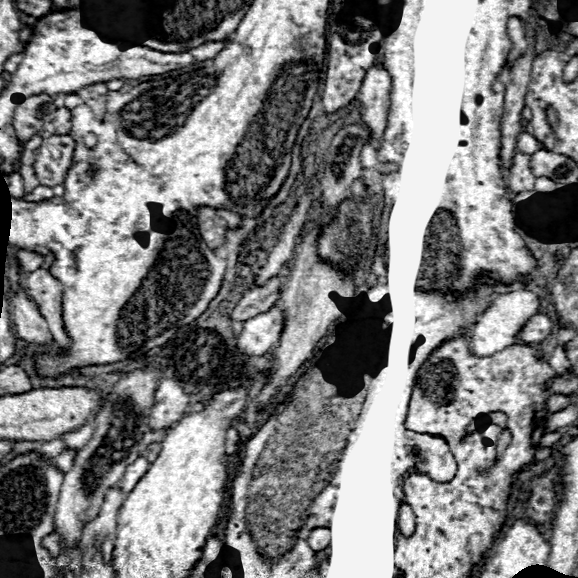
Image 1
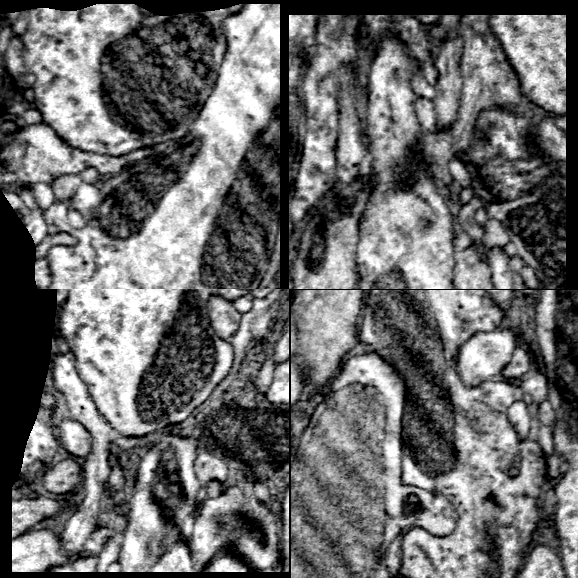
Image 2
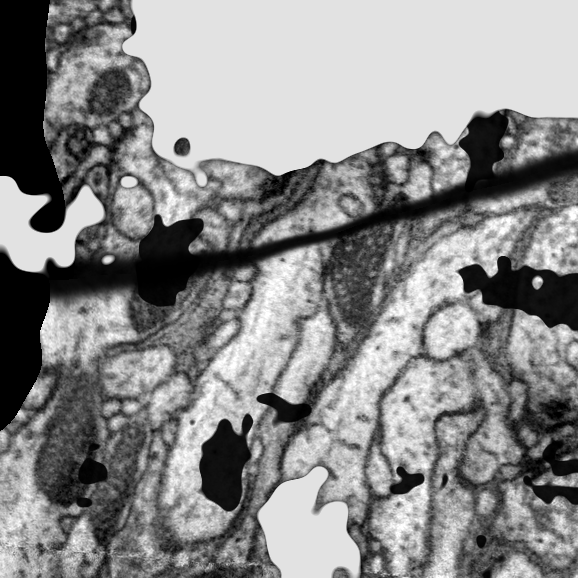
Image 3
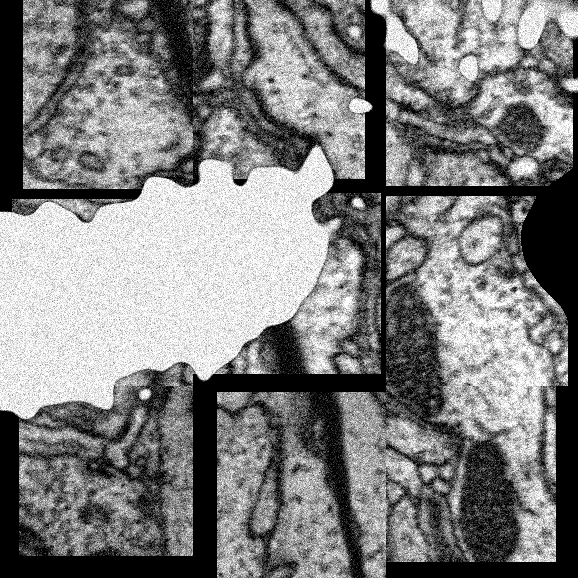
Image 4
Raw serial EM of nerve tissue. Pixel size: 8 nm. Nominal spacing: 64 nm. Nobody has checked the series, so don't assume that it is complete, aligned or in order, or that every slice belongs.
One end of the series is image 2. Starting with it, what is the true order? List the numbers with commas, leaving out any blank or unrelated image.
2, 1, 3, 4

